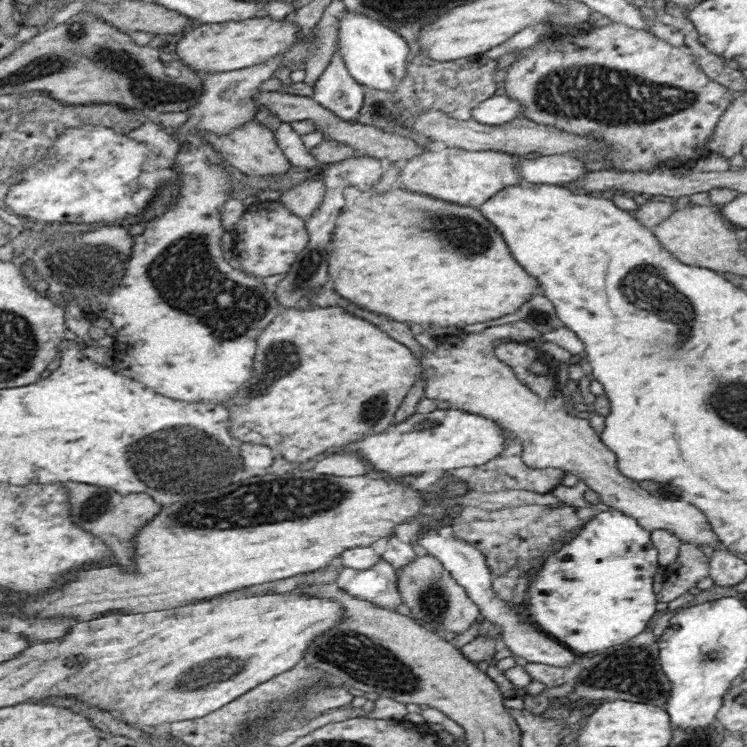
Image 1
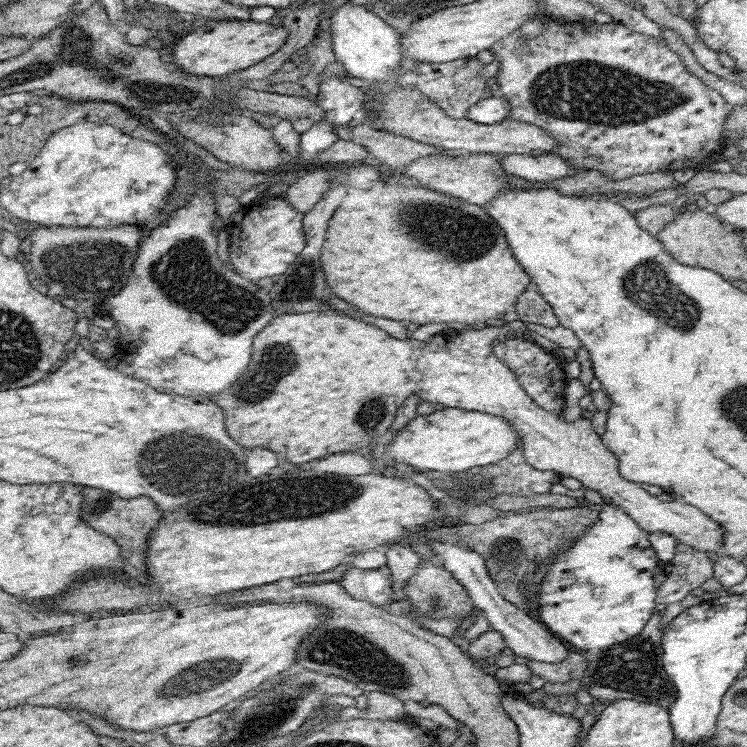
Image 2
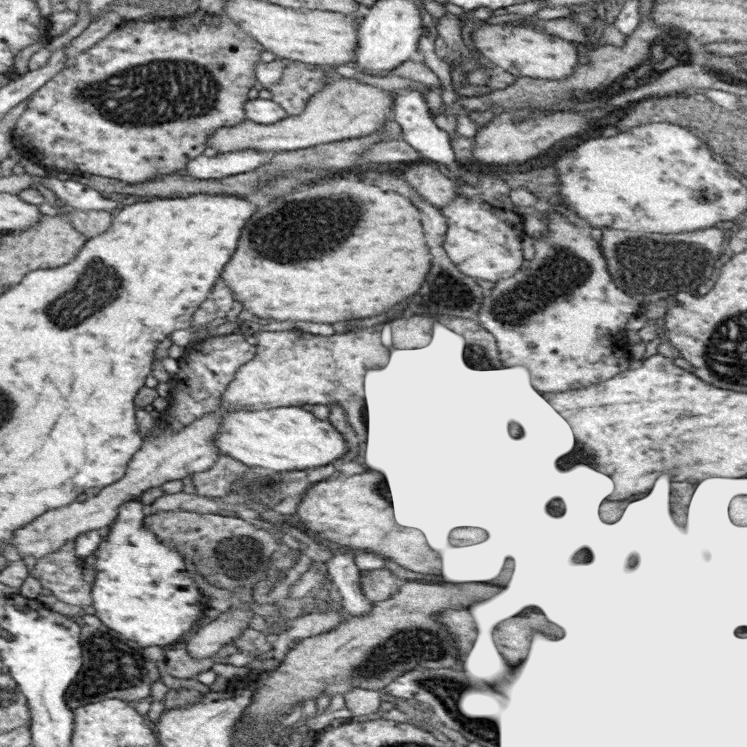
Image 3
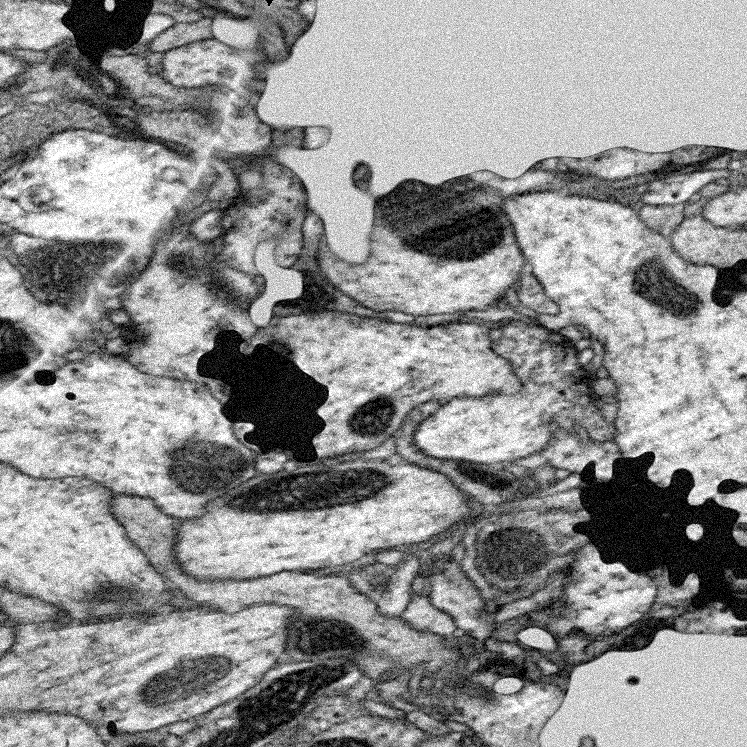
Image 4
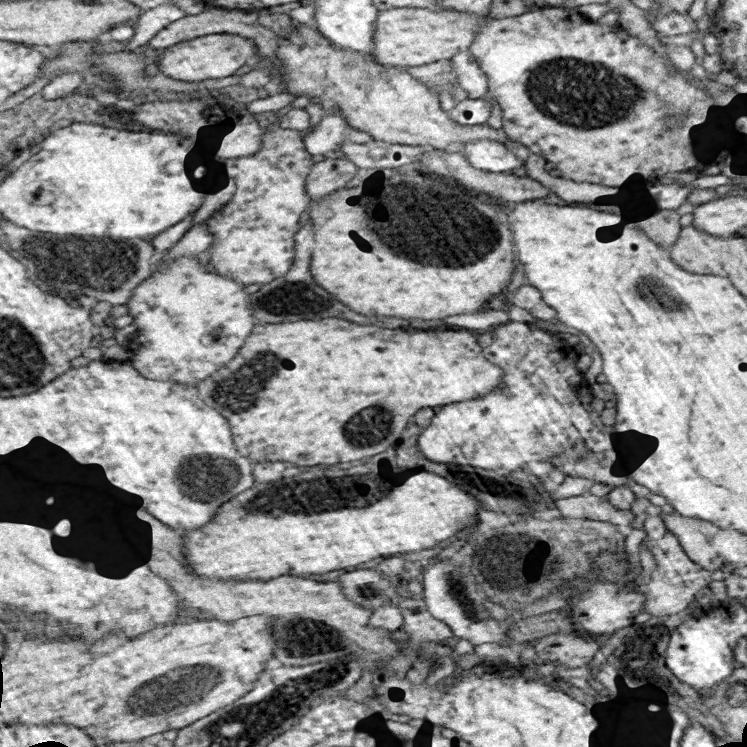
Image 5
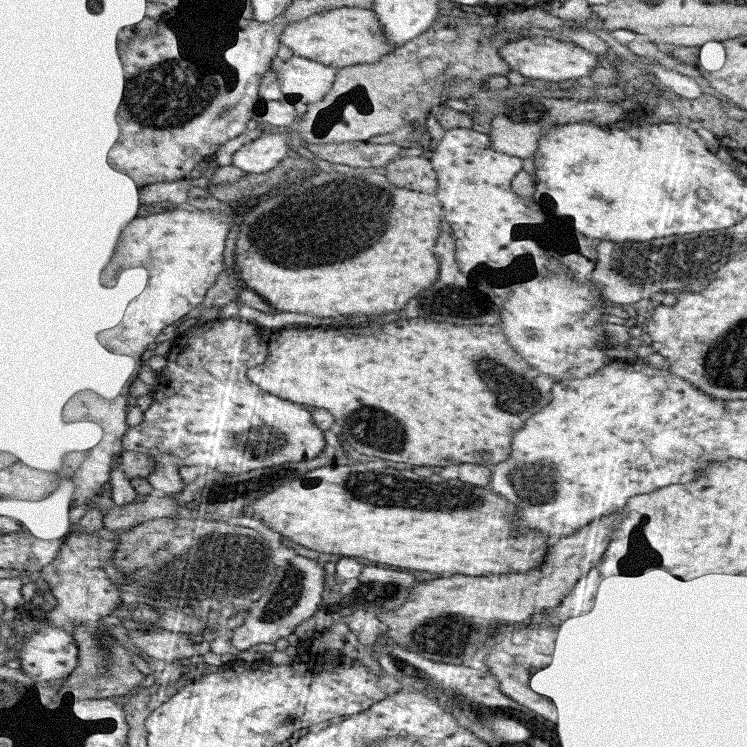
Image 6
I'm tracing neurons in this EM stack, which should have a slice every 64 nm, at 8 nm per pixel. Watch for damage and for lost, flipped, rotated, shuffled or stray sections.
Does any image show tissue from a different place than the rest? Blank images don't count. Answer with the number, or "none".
none

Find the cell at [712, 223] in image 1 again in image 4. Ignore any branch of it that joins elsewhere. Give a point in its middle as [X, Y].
[697, 242]

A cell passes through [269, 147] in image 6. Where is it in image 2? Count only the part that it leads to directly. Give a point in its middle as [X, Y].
[547, 167]

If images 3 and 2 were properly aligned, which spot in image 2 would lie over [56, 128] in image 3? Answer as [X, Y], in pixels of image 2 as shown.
[690, 128]

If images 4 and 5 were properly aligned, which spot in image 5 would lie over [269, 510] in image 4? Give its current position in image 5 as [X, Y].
[265, 516]

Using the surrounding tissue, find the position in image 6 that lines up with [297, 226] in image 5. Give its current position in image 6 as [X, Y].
[449, 226]

